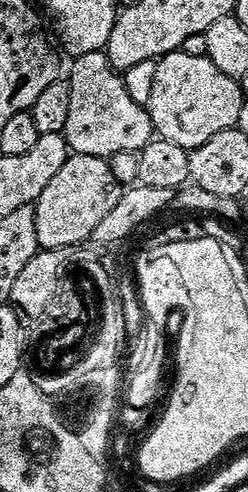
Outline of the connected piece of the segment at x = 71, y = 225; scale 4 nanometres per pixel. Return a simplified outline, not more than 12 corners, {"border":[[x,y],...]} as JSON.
{"border":[[69,155],[36,199],[40,248],[91,237],[122,186],[103,156]]}

